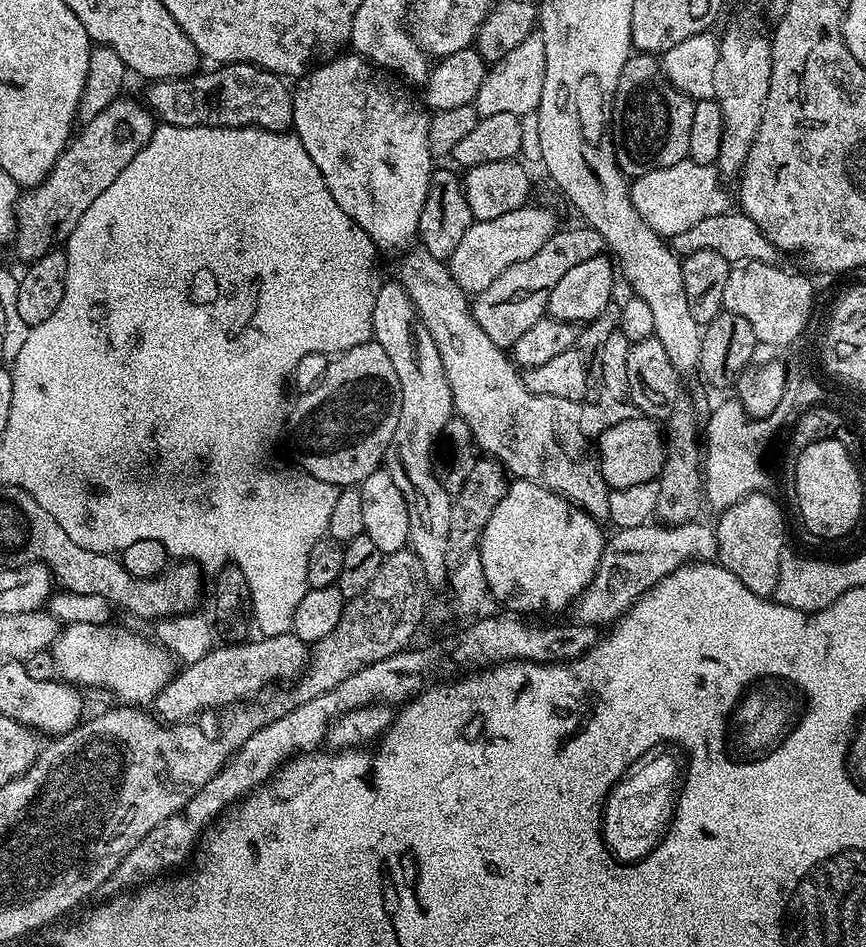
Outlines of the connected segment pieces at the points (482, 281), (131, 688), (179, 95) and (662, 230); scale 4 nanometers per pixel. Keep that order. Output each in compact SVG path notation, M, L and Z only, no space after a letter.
M525 206L510 214L502 214L502 218L478 220L468 227L450 261L452 277L465 293L478 294L486 290L494 278L501 276L510 266L538 254L544 243L556 235L555 214L544 208L532 207Z
M71 623L57 637L50 651L58 661L60 677L66 681L70 676L81 676L81 685L106 688L116 692L128 704L145 705L155 701L161 689L171 679L169 655L163 649L144 646L143 642L130 631L115 624L92 625L90 623Z
M228 62L220 68L217 72L204 72L201 71L199 74L194 76L189 76L187 78L169 78L167 80L157 80L155 82L149 83L148 87L148 101L146 101L147 107L151 109L153 113L163 123L166 124L176 124L180 128L186 128L189 126L203 126L206 128L251 128L253 126L257 128L264 128L268 132L288 132L292 128L292 119L294 118L294 106L292 105L294 99L293 89L287 88L285 81L281 79L277 73L268 71L267 68L260 68L257 64L250 64L247 62Z
M685 158L669 168L655 168L645 176L635 177L630 184L630 195L642 219L661 236L671 238L690 230L695 224L702 222L702 218L716 216L729 207L728 200L724 197L723 190L720 189L720 182L722 180L715 167L695 164L691 158Z

